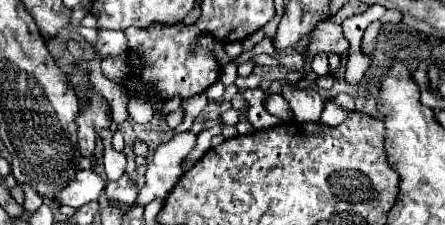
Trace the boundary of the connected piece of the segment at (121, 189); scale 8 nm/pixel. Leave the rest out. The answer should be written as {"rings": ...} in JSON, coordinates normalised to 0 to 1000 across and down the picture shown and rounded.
{"rings":[[[283,769],[265,804],[247,804],[238,822],[238,876],[265,884],[274,902],[301,902],[310,867],[310,822]]]}

